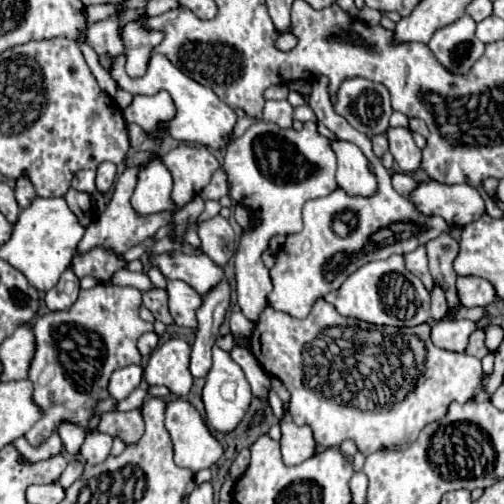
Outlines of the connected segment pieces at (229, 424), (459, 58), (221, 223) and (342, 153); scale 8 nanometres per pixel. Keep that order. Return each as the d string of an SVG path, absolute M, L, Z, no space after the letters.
M213 347L213 367L207 373L205 387L203 387L203 403L205 403L209 425L219 433L235 431L235 427L247 415L251 401L253 401L253 393L251 393L251 387L243 375L243 369L231 359L229 351Z
M463 15L455 23L437 29L429 41L429 49L443 67L465 75L483 55L485 45L475 37L475 21Z
M215 215L209 221L203 221L197 229L199 237L201 237L201 249L203 253L219 267L225 267L231 257L235 255L237 243L235 243L235 231L231 227L231 223L221 217Z
M333 141L331 143L339 169L337 169L337 185L351 197L371 197L377 193L377 181L373 171L369 169L367 157L361 149L349 141Z

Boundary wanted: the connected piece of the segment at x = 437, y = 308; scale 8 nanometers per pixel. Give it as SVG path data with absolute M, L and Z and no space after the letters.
M437 285L435 289L433 289L433 293L431 293L431 319L443 319L443 317L447 317L447 299L445 299L445 293L443 293L443 289Z

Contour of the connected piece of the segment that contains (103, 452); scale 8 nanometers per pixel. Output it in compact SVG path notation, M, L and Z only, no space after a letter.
M91 431L91 433L87 433L79 453L81 453L81 457L85 459L87 465L97 465L97 463L103 463L109 457L111 443L113 443L111 435L105 435L105 433L99 433L99 431Z

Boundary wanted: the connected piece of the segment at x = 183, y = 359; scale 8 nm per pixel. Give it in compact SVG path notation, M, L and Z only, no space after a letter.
M169 339L161 343L145 365L145 381L149 385L165 385L173 395L185 397L193 385L189 373L191 347L183 339Z

